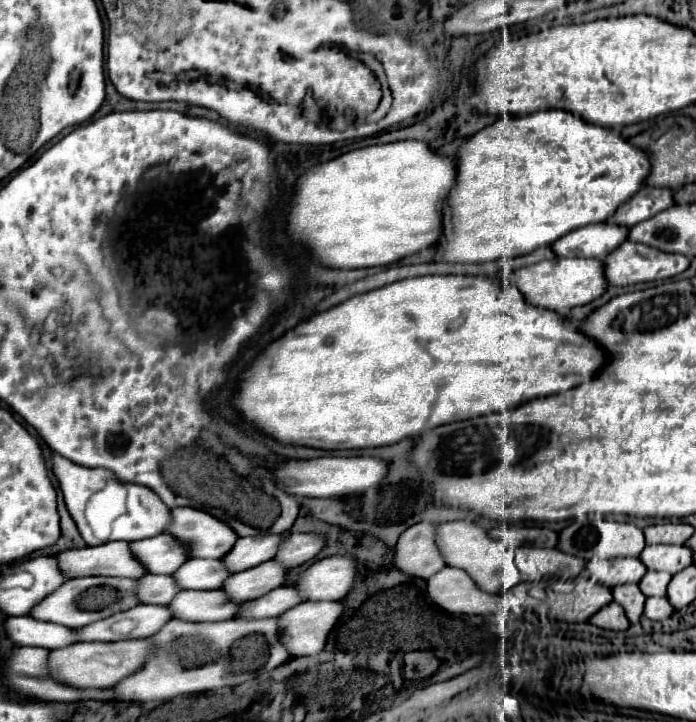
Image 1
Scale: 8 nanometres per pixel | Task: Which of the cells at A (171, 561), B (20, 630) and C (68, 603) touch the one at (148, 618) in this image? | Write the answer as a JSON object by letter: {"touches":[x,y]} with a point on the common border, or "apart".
{"A":"apart","B":{"touches":[74,635]},"C":{"touches":[105,617]}}

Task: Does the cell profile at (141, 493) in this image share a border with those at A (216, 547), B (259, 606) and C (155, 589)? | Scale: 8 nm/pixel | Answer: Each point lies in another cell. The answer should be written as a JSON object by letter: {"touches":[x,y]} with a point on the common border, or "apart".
{"A":{"touches":[169,520]},"B":"apart","C":"apart"}

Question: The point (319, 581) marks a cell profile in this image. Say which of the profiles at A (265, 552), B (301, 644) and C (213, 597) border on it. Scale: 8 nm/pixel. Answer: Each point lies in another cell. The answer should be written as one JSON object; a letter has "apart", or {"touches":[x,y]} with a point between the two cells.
{"A":"apart","B":{"touches":[321,600]},"C":"apart"}

